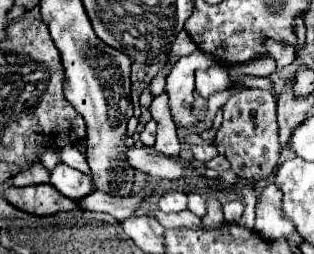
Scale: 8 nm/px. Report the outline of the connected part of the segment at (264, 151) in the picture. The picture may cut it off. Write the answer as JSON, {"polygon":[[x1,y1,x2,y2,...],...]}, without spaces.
{"polygon":[[242,89,234,93,222,107,224,121,214,137,216,149,230,161,230,169,242,179,264,179,268,177,280,157,278,123,276,123,276,97,266,89]]}

